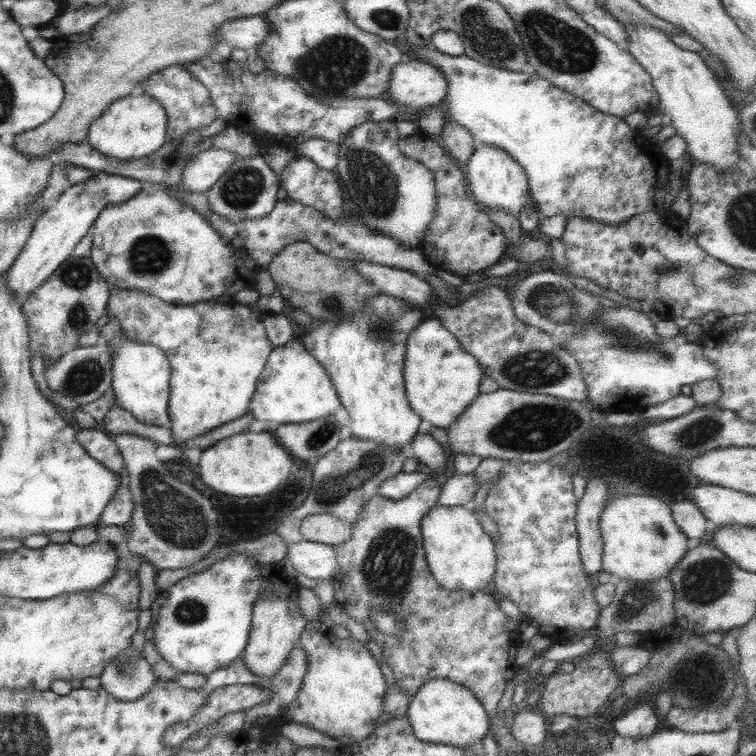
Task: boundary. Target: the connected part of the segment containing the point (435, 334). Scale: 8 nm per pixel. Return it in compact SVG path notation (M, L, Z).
M433 315L416 325L408 335L406 346L403 377L408 404L423 422L447 430L481 393L479 386L485 372L476 358L468 354L460 341Z

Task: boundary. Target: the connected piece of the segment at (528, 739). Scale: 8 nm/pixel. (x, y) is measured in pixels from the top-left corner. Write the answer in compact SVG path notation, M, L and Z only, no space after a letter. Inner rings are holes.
M526 708L516 715L511 734L522 746L543 744L546 740L546 718L538 710Z

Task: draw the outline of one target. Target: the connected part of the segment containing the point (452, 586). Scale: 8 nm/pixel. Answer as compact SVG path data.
M439 506L431 508L422 519L421 535L423 538L423 549L425 559L436 582L444 590L462 590L463 592L478 592L495 575L497 565L497 554L495 553L495 542L489 534L484 532L478 515L469 506Z

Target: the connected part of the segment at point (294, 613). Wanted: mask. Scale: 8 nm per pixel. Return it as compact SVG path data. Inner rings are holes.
M278 595L259 598L253 608L250 633L244 650L244 663L254 676L272 678L282 669L288 655L299 643L300 634L308 622L302 617L294 602Z

